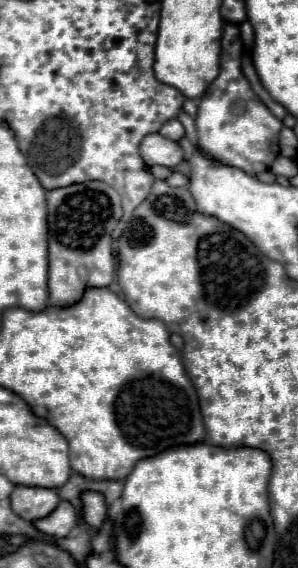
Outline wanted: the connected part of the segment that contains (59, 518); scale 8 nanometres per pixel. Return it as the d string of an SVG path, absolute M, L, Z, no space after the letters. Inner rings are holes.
M60 501L56 511L46 515L44 519L34 521L34 527L52 537L66 537L68 531L74 527L74 523L76 523L76 509L72 507L70 501Z

